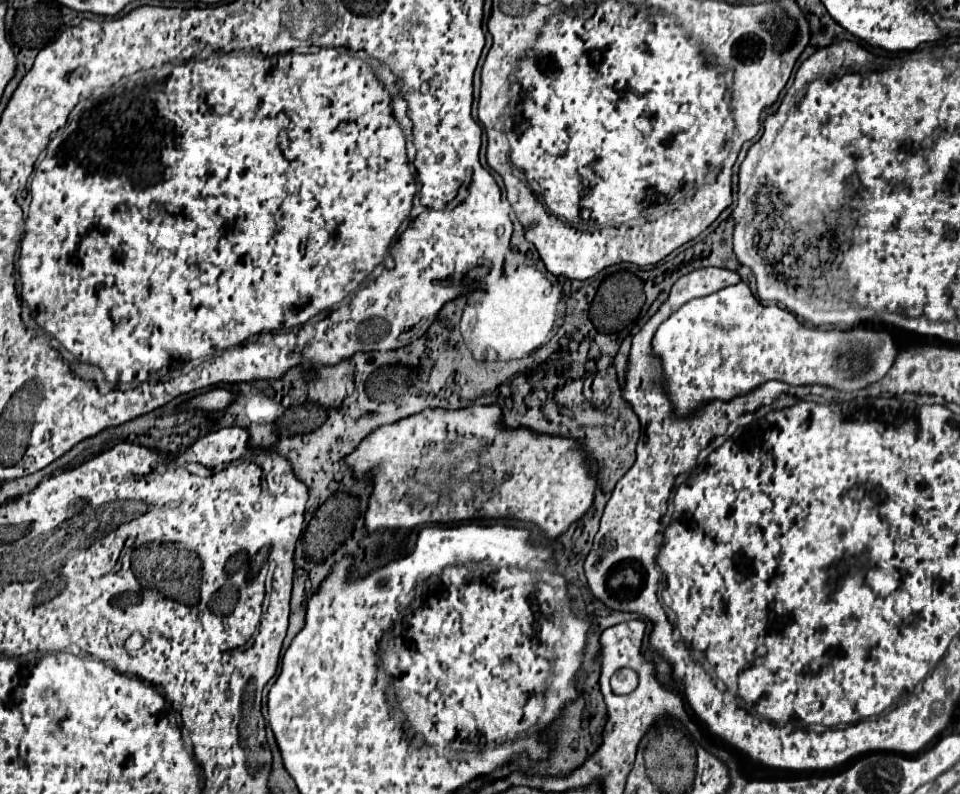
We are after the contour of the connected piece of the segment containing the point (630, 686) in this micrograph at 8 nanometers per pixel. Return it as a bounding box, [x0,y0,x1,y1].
[611,669,639,695]

